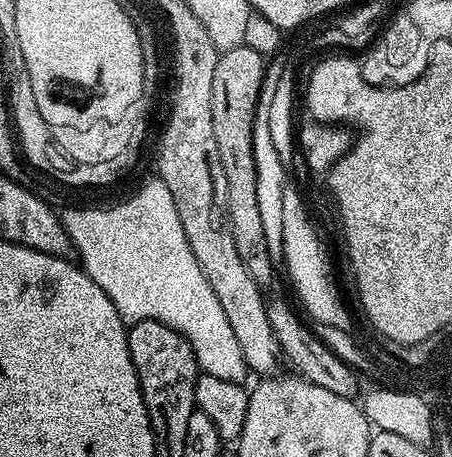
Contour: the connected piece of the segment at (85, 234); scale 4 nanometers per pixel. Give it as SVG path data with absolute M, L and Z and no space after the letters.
M152 177L151 180L145 182L131 197L125 201L111 205L109 207L69 207L65 211L62 210L61 220L66 229L66 233L71 239L71 244L76 251L76 254L81 255L79 258L82 268L86 270L91 279L107 295L110 301L117 308L118 314L121 315L124 324L132 325L139 321L155 321L165 323L170 329L177 330L179 334L187 339L190 346L193 347L195 358L198 360L198 365L202 372L216 375L219 379L229 379L230 381L242 382L244 375L248 374L247 364L244 362L244 356L241 354L241 347L238 346L237 337L233 332L233 327L229 324L229 319L226 318L225 311L221 306L221 301L217 299L217 295L213 292L213 287L210 287L208 279L205 278L204 272L201 271L201 265L197 261L197 257L193 255L192 248L189 247L189 241L185 238L185 231L181 225L180 215L177 214L176 203L173 201L173 195L169 192L169 187L158 177Z

